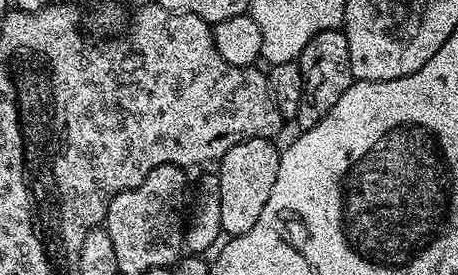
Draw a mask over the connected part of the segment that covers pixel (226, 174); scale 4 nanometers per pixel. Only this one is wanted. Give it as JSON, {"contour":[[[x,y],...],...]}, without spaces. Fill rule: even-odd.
{"contour":[[[249,138],[245,142],[237,142],[217,162],[217,177],[221,198],[221,226],[228,237],[240,236],[249,230],[257,218],[261,218],[261,210],[265,210],[265,202],[269,202],[269,194],[273,191],[273,182],[277,182],[277,166],[280,149],[275,140]]]}

